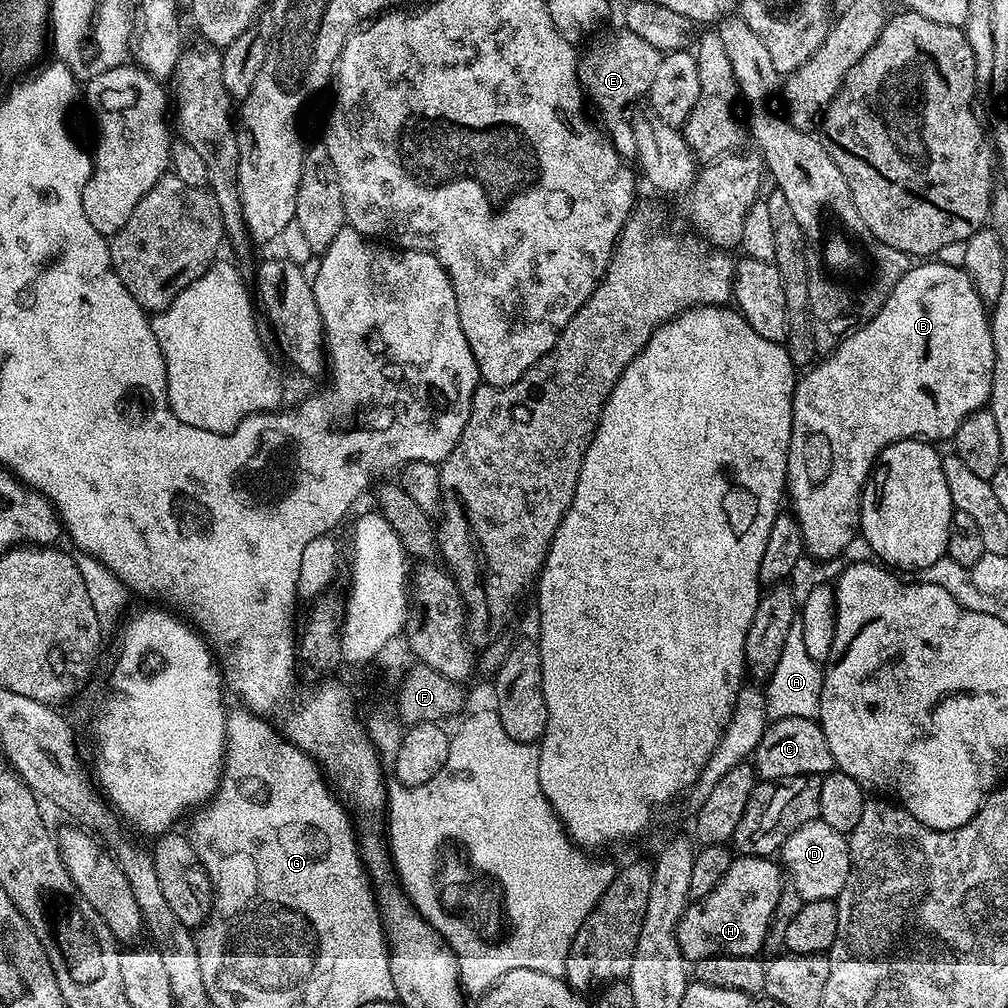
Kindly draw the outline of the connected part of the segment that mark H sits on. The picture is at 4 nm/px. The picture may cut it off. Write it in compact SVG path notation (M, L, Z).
M737 855L722 882L710 894L689 903L676 927L685 960L695 962L718 954L754 956L763 949L785 880L781 865L774 861L766 856Z

